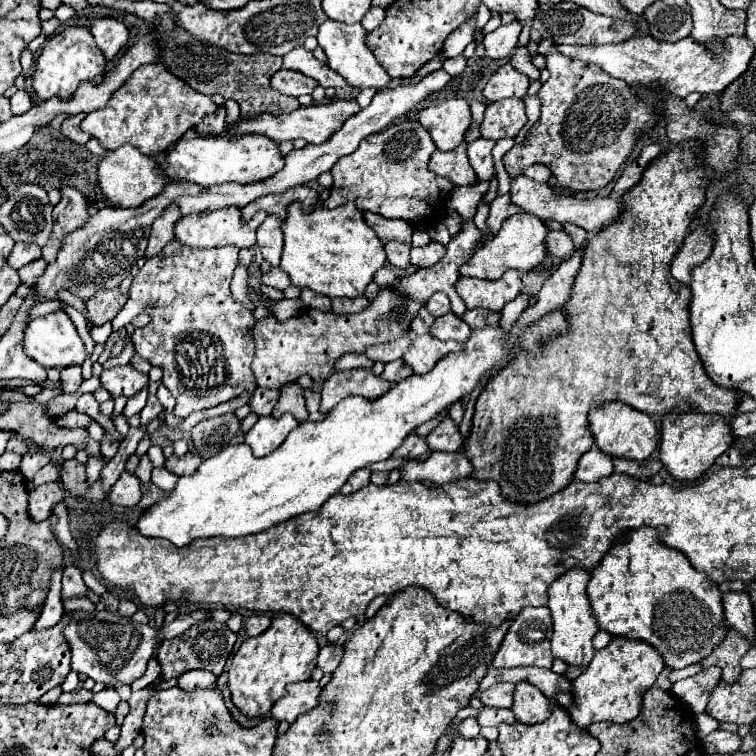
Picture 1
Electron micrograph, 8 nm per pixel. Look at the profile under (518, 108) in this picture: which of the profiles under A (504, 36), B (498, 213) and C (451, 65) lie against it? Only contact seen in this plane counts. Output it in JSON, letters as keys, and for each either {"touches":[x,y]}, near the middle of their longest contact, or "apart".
{"A":"apart","B":"apart","C":"apart"}

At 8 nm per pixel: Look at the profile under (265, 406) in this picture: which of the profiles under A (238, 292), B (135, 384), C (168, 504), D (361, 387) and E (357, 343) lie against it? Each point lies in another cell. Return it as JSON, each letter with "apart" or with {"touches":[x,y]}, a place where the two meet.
{"A":"apart","B":"apart","C":"apart","D":"apart","E":{"touches":[268,387]}}

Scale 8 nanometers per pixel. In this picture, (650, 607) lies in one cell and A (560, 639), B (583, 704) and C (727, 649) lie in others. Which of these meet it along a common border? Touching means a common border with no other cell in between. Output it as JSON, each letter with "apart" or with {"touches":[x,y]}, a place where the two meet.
{"A":{"touches":[590,601]},"B":{"touches":[647,643]},"C":{"touches":[715,646]}}

